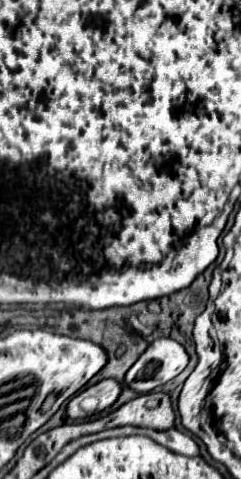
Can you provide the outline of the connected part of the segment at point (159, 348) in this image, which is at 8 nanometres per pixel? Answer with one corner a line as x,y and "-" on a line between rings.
156,339
128,369
124,383
138,391
148,393
158,385
174,379
188,365
186,349
174,339

